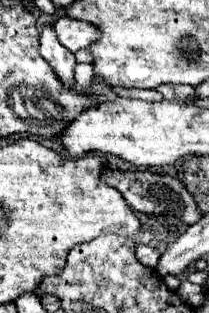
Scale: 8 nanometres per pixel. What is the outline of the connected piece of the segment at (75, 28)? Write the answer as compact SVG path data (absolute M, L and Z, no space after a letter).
M60 17L54 23L54 29L58 33L58 41L72 53L76 53L78 49L86 49L100 39L100 31L94 25L70 17Z

